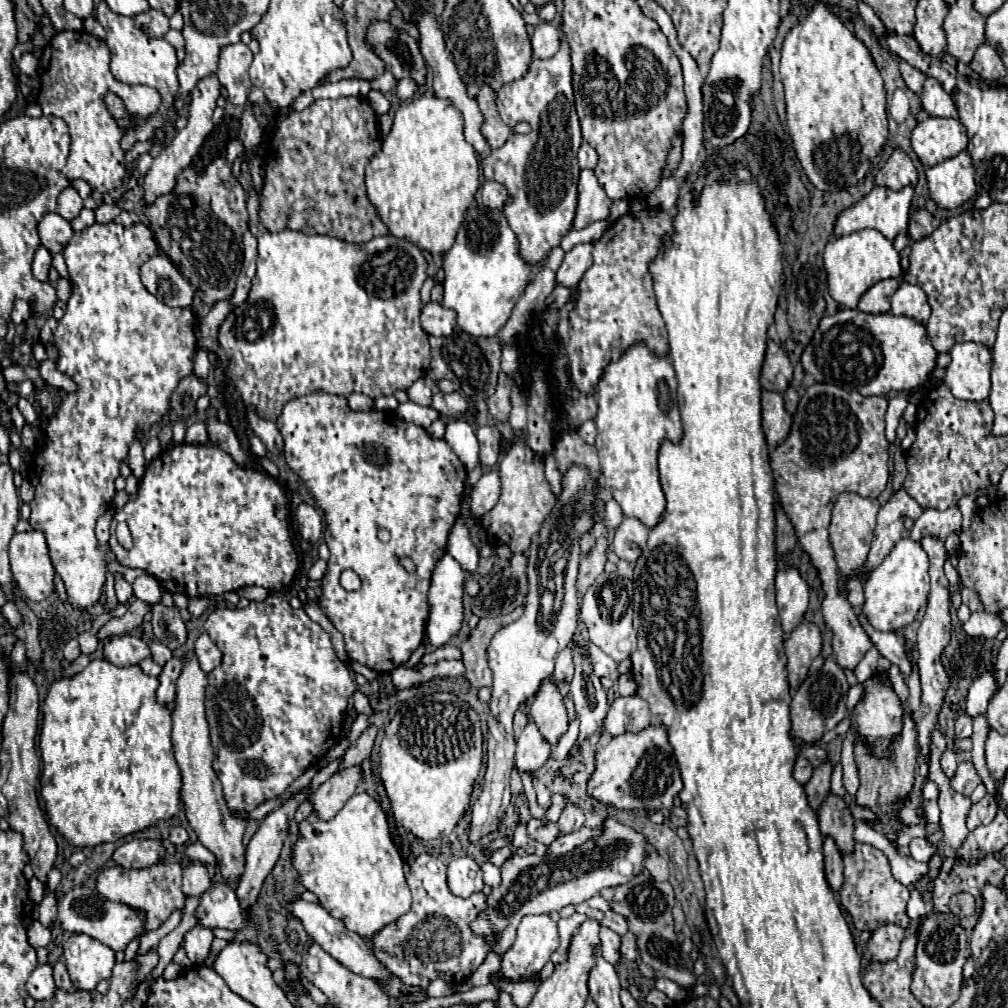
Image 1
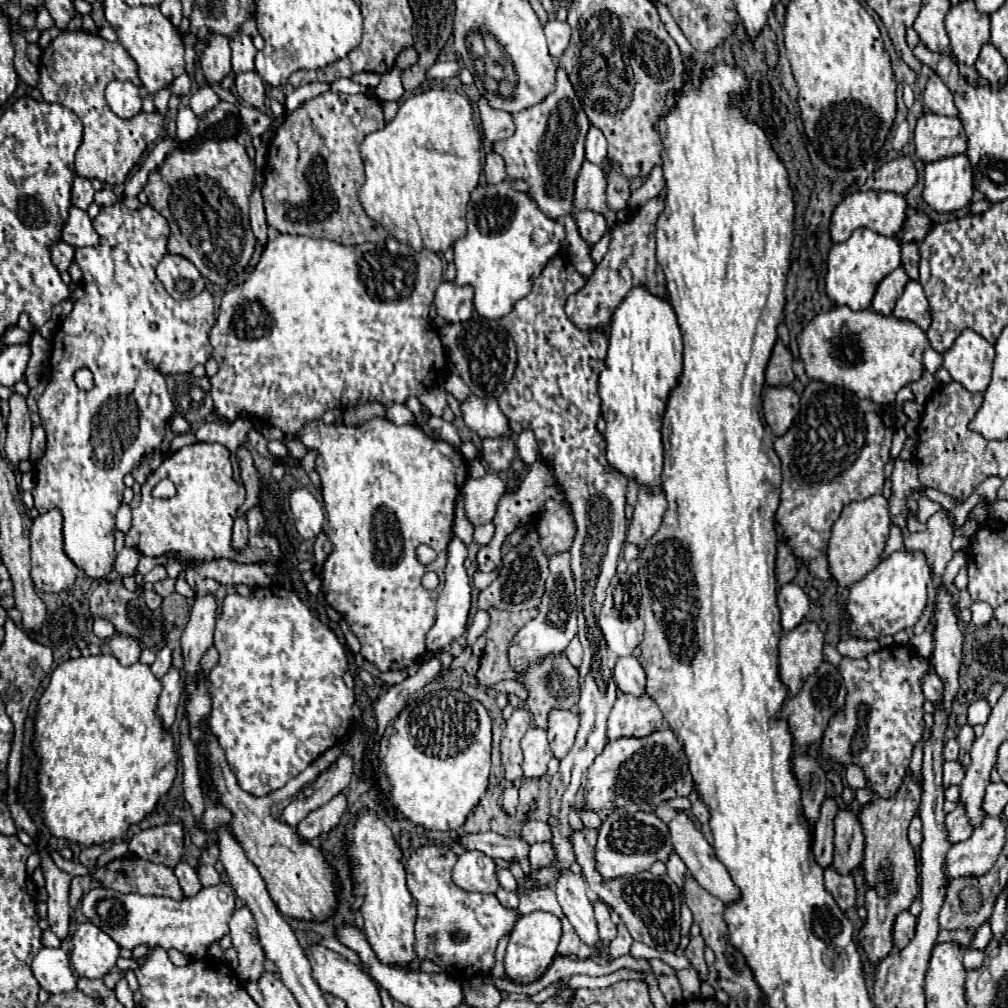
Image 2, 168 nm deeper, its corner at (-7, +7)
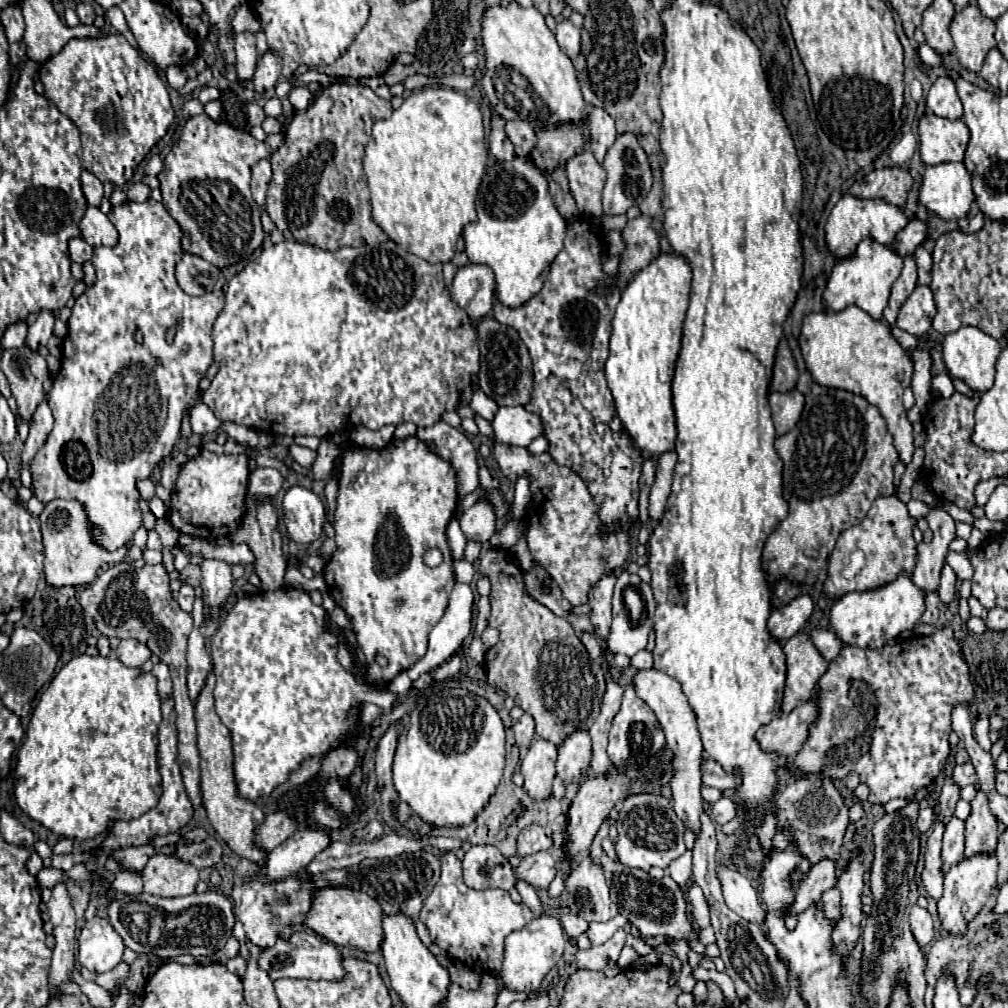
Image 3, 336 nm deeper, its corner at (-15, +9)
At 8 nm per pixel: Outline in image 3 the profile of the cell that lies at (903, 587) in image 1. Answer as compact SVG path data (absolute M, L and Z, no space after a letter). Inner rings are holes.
M901 572L893 582L869 592L849 592L831 608L831 626L843 644L859 648L881 648L921 620L925 612L925 590L915 586L911 574Z

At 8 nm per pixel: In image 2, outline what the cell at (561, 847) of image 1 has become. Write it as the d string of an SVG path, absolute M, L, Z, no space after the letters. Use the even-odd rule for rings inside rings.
M543 842L543 844L533 844L531 852L529 852L529 864L533 870L541 870L551 862L551 844Z

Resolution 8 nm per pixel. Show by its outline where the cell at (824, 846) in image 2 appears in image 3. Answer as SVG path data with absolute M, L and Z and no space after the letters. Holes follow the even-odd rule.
M821 858L811 872L807 874L807 878L801 882L799 890L797 890L797 898L795 904L791 906L791 916L787 916L787 928L795 928L797 920L795 914L799 914L801 910L805 910L807 906L815 904L815 900L821 898L821 894L829 888L833 888L837 882L837 874L835 874L835 860L831 858Z

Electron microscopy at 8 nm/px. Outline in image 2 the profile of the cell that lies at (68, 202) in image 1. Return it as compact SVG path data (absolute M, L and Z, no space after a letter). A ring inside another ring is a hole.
M75 176L73 178L73 190L71 190L71 200L73 200L73 206L81 208L81 210L87 210L89 204L93 202L93 186L87 178L83 176Z

